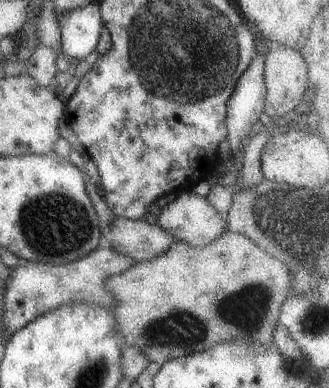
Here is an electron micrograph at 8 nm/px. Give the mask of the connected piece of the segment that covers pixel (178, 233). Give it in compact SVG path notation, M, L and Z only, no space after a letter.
M190 190L179 192L178 197L162 209L160 217L151 219L178 241L194 247L208 245L229 229L227 218L214 208L207 198L201 198Z

